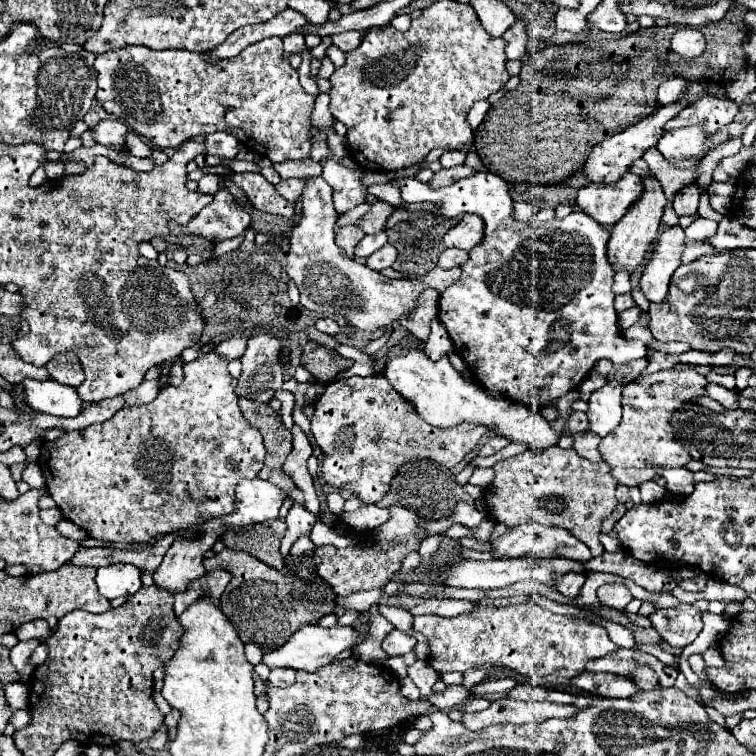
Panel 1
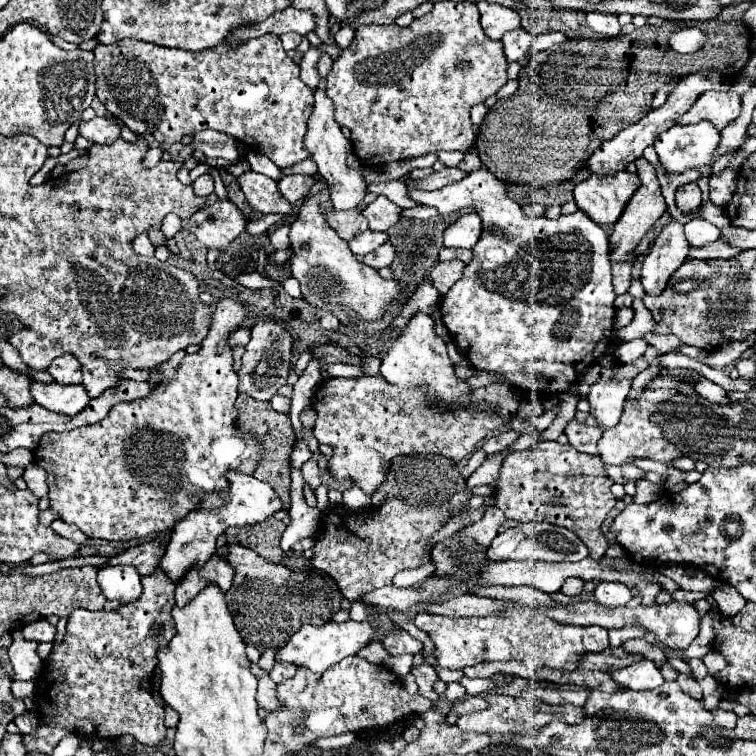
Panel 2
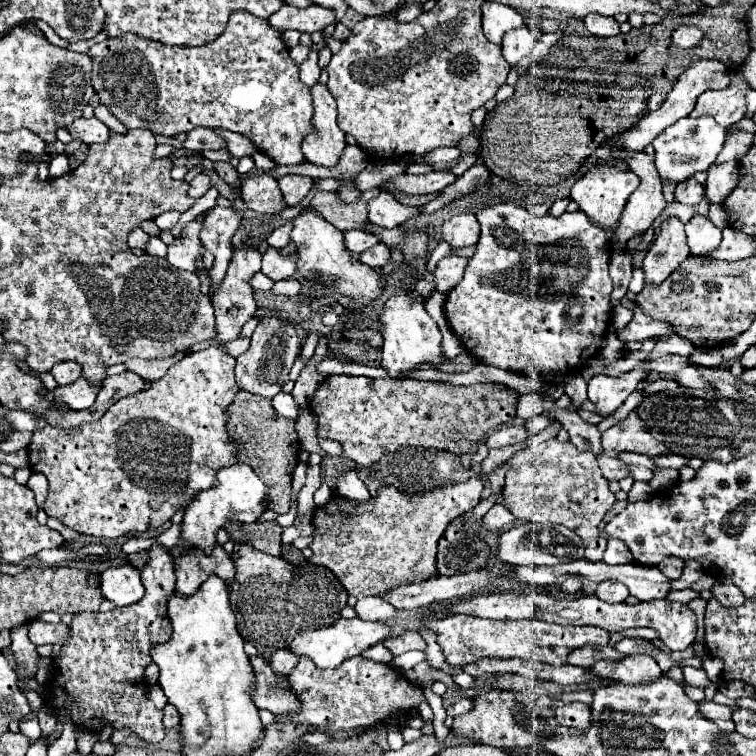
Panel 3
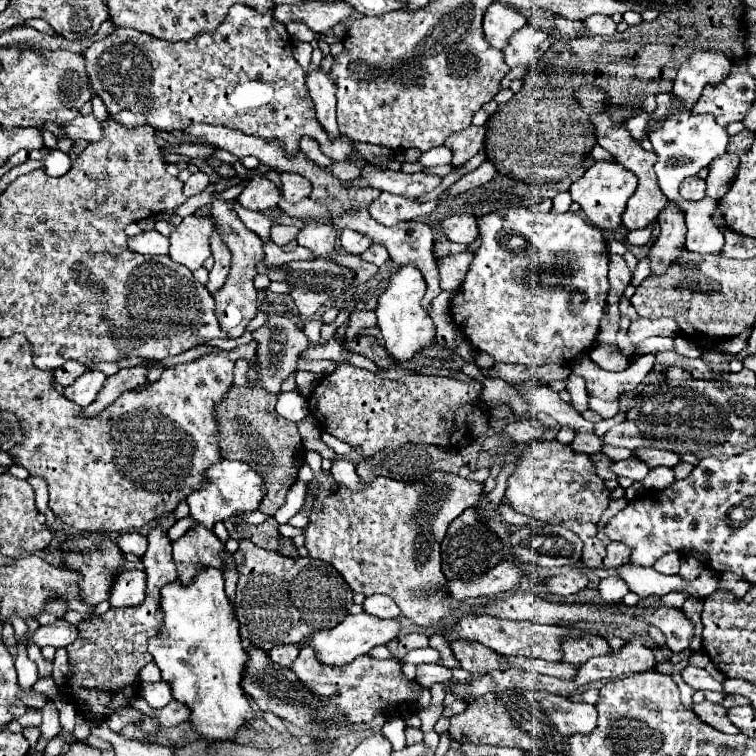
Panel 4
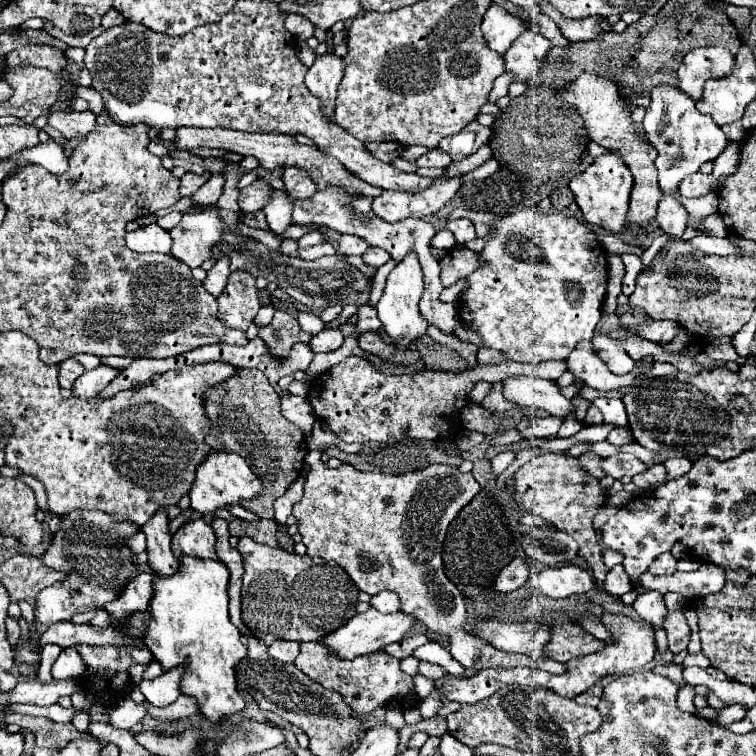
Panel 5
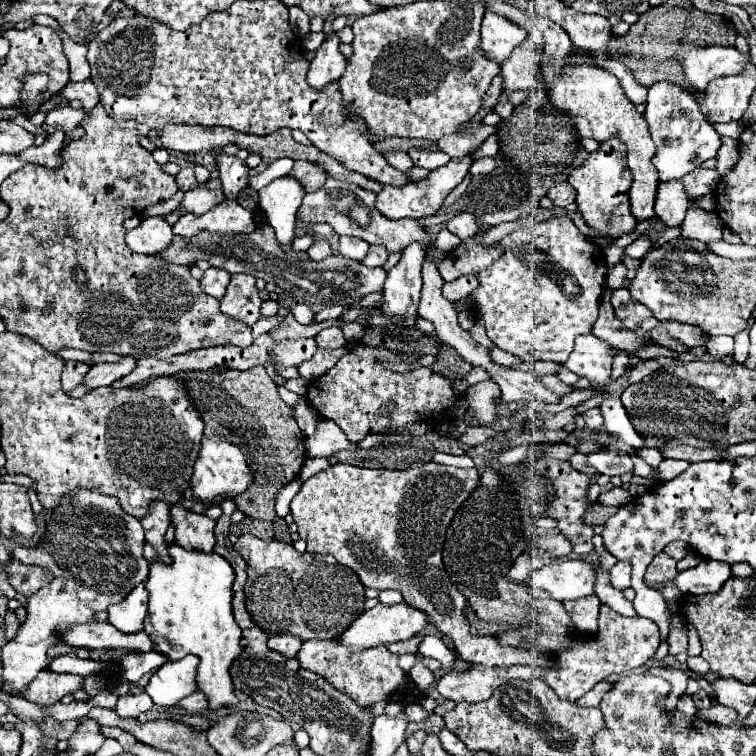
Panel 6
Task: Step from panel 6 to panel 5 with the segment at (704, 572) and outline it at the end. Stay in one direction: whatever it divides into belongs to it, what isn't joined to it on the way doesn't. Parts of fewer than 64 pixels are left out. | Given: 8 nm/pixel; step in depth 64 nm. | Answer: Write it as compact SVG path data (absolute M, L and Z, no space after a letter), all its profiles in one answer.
M702 564L700 570L696 572L674 572L668 576L656 576L650 572L642 572L636 584L632 586L636 586L638 592L648 592L648 590L656 590L660 594L678 592L684 598L692 600L692 598L704 598L708 594L714 594L722 590L724 584L726 584L724 570L718 570L718 566Z

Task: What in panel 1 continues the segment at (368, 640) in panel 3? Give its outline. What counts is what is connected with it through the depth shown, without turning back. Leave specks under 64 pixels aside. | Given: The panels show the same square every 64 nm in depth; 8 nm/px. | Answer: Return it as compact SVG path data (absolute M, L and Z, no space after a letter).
M302 626L300 630L296 630L288 642L268 654L262 656L262 664L266 664L268 668L294 668L294 670L304 670L304 672L314 672L326 664L330 664L340 652L344 650L352 650L354 644L360 642L358 638L358 630L350 628L350 626L334 626L334 628L320 628L320 626Z

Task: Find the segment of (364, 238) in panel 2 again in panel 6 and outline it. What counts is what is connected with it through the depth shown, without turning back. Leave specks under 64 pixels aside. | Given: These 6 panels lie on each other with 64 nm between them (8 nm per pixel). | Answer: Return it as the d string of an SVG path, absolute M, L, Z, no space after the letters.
M340 236L340 254L344 254L346 258L358 260L362 262L362 258L366 256L370 244L360 240L360 238L350 238L350 236Z

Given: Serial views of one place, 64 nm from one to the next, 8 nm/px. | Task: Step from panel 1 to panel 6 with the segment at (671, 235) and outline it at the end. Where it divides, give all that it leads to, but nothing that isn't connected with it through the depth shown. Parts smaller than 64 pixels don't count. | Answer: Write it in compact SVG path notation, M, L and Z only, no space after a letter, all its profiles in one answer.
M662 182L656 194L656 218L666 226L682 226L688 210L688 198L682 194L682 182Z

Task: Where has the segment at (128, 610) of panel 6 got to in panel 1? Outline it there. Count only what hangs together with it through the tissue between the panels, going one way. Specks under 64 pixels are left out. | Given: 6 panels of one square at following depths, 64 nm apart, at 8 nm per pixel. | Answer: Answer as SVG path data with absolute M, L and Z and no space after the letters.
M110 564L96 570L98 592L114 600L118 596L132 596L140 590L140 570L132 564Z

